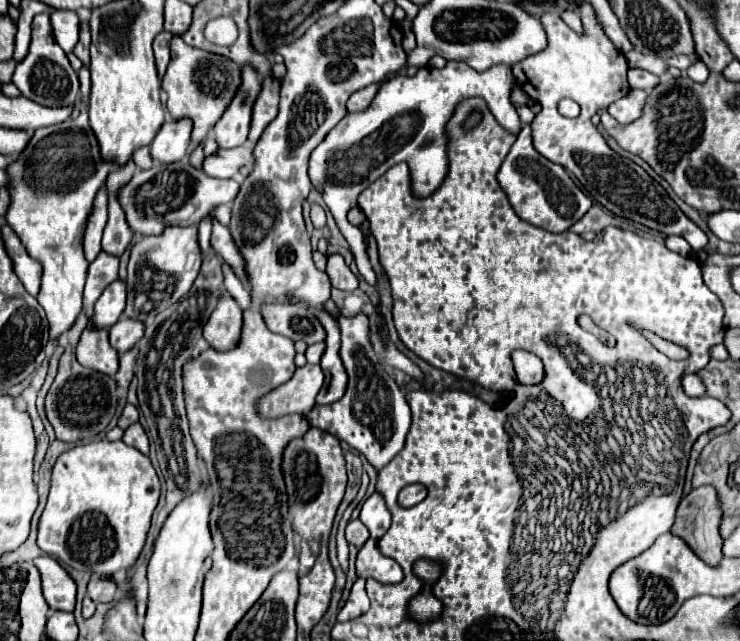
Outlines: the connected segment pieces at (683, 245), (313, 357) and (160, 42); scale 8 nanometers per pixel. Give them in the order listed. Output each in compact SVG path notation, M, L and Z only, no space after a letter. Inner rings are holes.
M669 237L667 243L669 243L669 247L671 247L673 251L677 251L677 253L681 253L681 255L691 255L691 247L687 245L687 241L685 241L683 237Z
M321 341L321 343L315 343L315 345L309 345L307 351L305 351L307 361L309 361L309 363L319 363L323 351L325 351L325 343L323 343L323 341Z
M161 31L153 41L153 51L155 51L155 59L157 59L157 71L159 71L161 77L163 77L163 71L167 67L167 63L169 63L169 57L171 57L171 49L169 49L171 39L173 39L173 33Z

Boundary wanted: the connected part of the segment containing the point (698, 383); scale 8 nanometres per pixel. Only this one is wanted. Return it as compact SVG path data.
M685 375L685 377L683 377L683 389L685 389L685 393L691 395L691 397L701 397L701 395L705 395L705 385L703 385L703 381L701 381L699 375Z

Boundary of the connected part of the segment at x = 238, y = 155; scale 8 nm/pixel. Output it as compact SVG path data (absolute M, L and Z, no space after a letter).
M247 145L229 151L217 151L215 155L205 157L203 161L205 173L209 177L219 179L231 179L245 165L253 165L253 149Z

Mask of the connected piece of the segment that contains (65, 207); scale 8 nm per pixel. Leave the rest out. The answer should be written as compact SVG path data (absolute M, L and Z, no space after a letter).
M83 65L78 78L80 104L83 104L79 117L37 129L23 155L7 167L11 177L11 207L5 217L27 247L27 253L43 263L43 283L37 301L47 313L51 339L69 331L81 313L81 297L89 265L83 255L83 231L93 209L95 193L105 185L107 173L111 171L111 165L99 155L99 145L89 127L84 105L91 89L89 67Z

